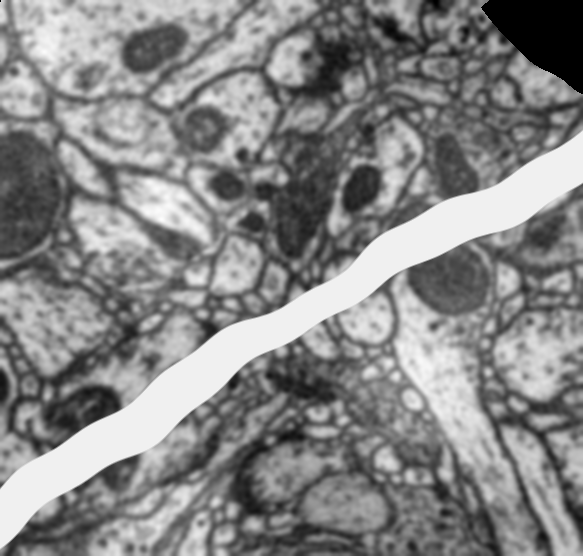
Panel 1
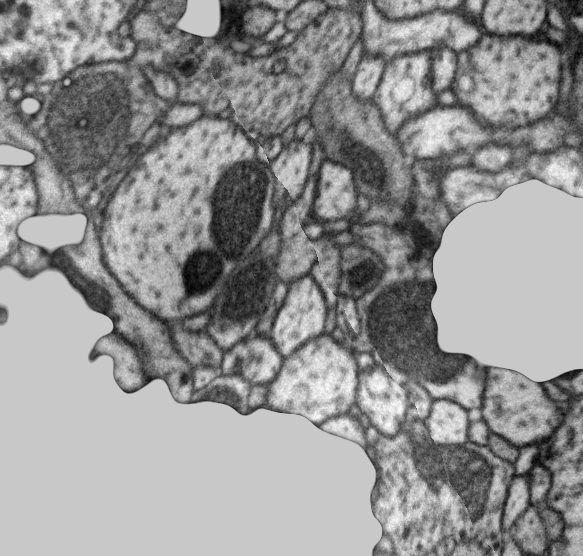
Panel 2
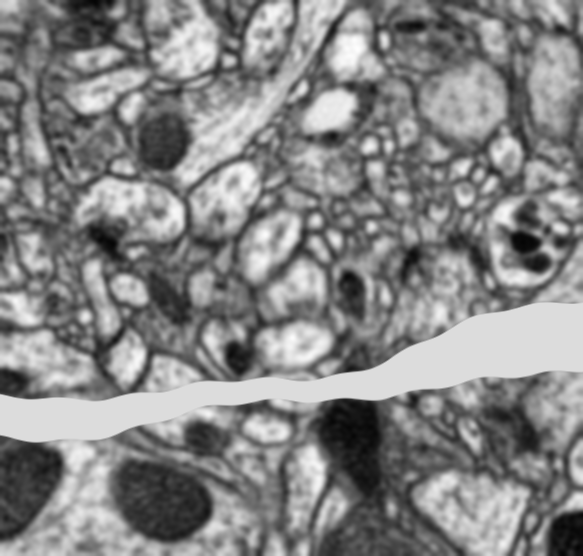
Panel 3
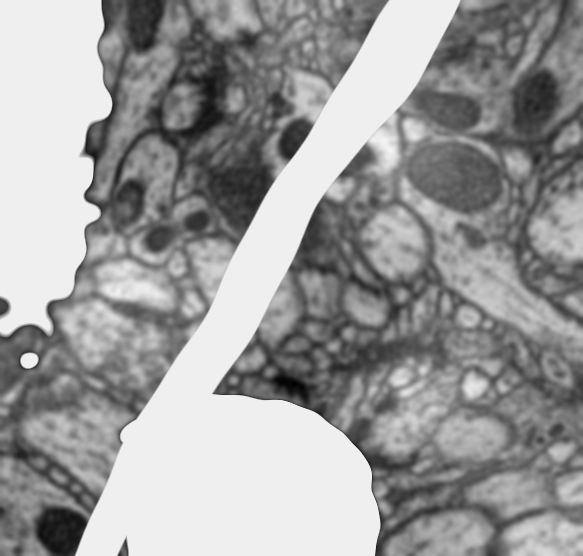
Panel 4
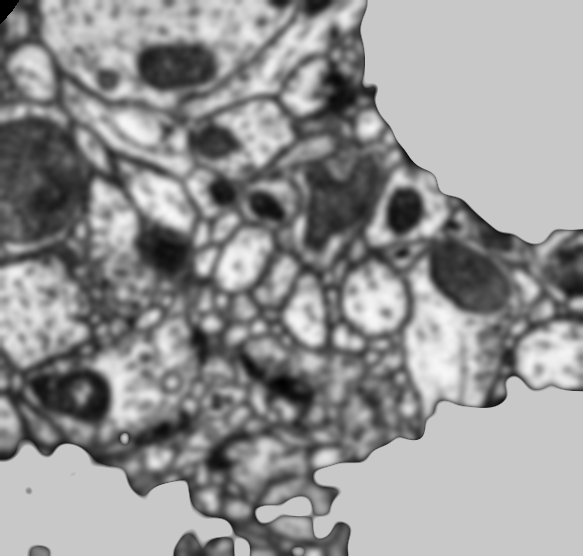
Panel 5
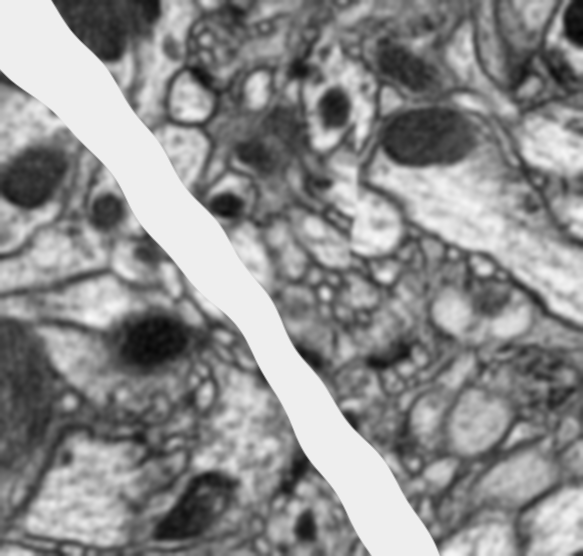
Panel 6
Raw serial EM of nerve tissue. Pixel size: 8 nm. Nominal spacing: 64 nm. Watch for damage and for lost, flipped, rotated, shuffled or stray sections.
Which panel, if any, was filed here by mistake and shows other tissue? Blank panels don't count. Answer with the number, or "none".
2

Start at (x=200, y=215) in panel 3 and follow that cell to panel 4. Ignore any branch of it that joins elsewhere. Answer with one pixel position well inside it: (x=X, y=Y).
(x=398, y=242)

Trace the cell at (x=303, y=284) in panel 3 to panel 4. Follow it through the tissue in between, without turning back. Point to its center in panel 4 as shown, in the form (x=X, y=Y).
(x=319, y=294)

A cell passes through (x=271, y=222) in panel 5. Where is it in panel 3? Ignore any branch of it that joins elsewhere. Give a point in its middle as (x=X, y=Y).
(x=225, y=344)

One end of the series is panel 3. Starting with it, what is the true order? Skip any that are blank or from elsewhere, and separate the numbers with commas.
3, 6, 5, 1, 4

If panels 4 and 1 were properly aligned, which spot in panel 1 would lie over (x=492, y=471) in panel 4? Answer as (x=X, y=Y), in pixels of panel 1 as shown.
(x=349, y=547)

